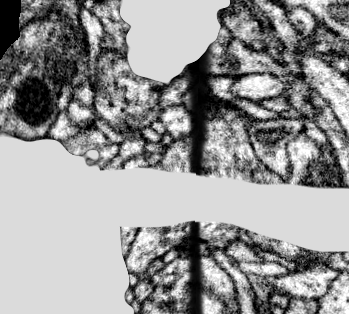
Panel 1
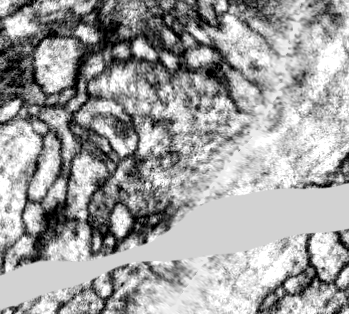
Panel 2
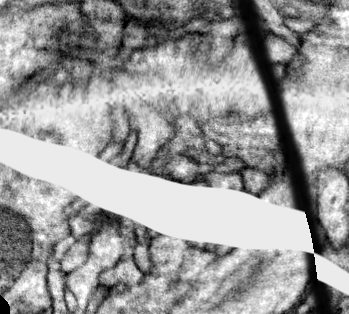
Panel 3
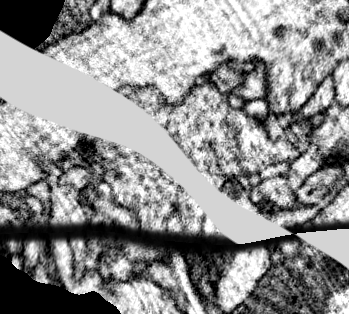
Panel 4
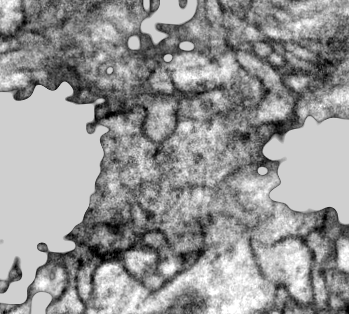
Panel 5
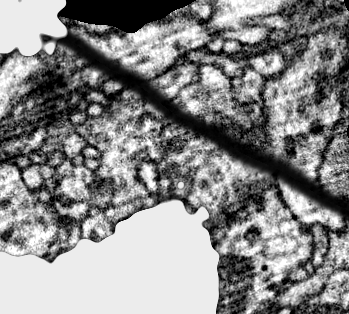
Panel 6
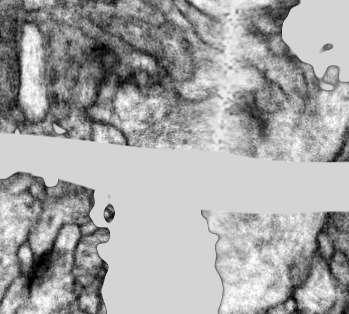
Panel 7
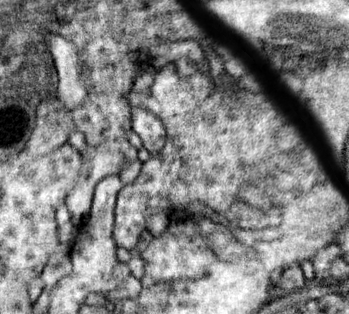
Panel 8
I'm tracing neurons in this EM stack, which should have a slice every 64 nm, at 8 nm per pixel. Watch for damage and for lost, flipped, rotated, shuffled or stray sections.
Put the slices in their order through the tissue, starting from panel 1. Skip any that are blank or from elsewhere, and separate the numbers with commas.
1, 8, 7, 4, 2, 3, 5, 6

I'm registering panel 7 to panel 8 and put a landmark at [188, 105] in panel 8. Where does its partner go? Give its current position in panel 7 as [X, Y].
[148, 122]

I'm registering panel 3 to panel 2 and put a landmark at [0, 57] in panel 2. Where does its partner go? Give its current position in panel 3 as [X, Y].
[48, 9]

